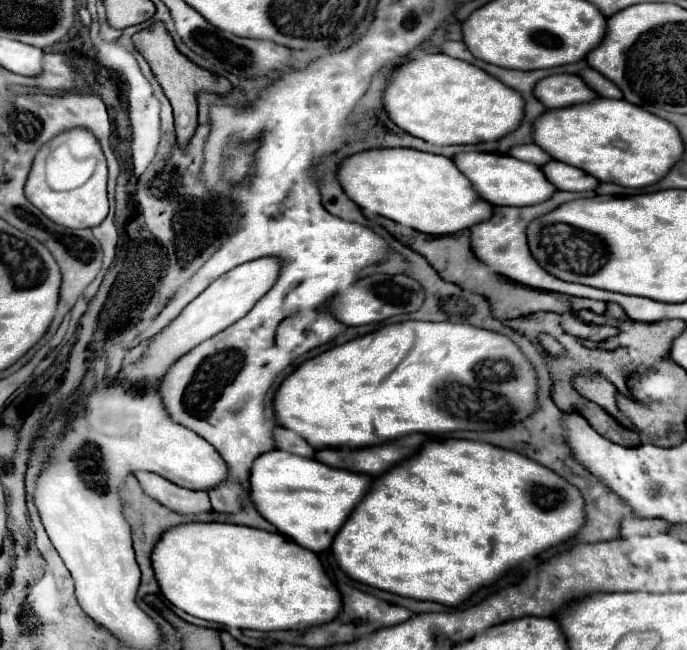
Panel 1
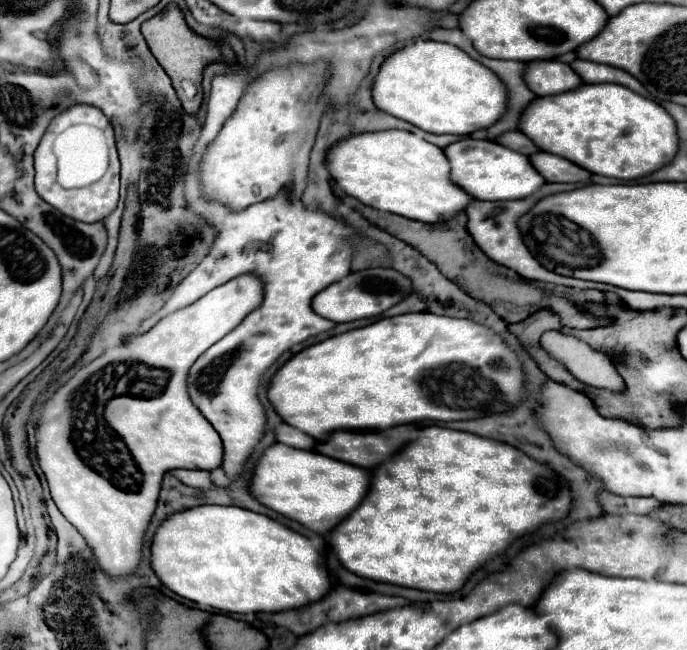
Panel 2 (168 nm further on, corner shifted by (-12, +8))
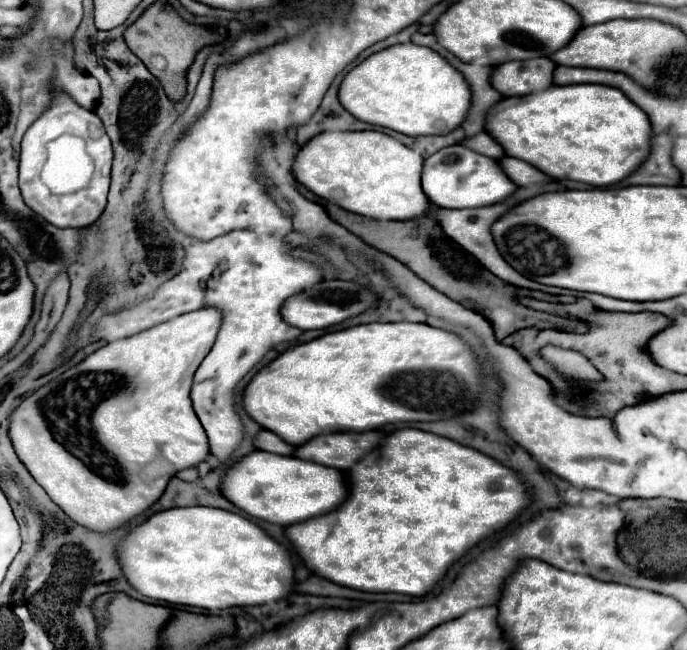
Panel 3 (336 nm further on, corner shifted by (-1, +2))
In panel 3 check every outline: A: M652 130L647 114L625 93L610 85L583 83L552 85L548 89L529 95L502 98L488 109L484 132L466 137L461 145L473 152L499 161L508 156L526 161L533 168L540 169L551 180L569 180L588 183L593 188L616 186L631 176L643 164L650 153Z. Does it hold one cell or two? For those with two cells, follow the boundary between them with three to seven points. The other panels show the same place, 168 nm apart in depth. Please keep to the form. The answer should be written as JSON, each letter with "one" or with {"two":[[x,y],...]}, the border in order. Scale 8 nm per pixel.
{"A":{"two":[[484,132],[500,146],[505,155]]}}

